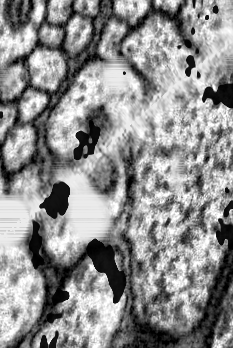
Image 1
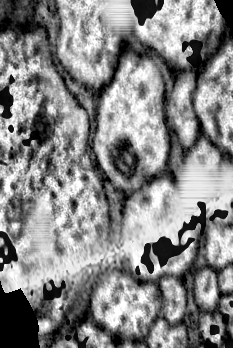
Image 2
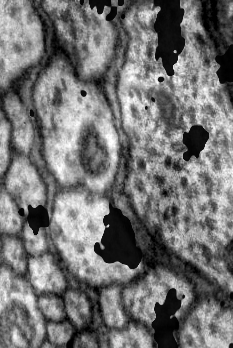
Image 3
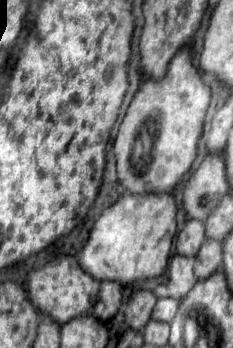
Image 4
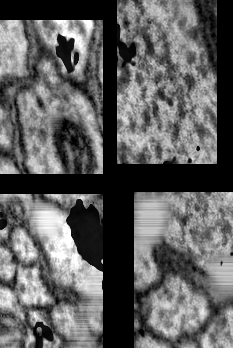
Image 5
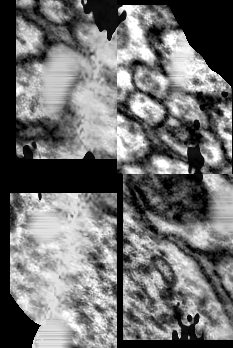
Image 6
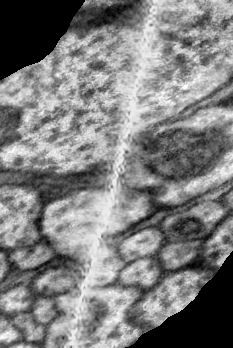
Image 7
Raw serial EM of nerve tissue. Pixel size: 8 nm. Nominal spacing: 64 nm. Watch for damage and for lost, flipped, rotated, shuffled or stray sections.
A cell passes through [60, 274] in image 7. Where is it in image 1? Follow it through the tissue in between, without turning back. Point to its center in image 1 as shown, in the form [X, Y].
[78, 31]

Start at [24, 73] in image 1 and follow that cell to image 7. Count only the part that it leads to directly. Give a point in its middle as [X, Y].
[144, 273]

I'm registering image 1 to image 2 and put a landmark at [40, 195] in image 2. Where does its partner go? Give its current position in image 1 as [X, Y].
[195, 178]

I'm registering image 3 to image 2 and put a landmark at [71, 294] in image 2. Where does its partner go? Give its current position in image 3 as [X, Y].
[206, 275]

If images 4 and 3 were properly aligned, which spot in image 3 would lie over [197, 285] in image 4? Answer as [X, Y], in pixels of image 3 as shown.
[24, 276]

